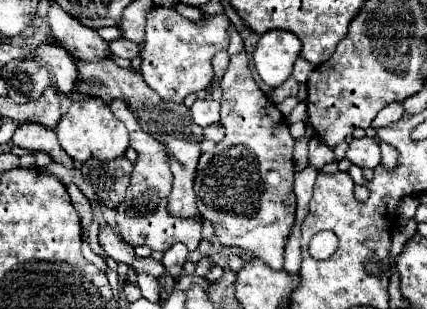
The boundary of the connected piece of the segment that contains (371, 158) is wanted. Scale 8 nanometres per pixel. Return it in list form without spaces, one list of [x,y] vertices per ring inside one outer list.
[[[354,138],[348,148],[348,160],[360,168],[376,168],[380,164],[380,146],[374,138]]]

